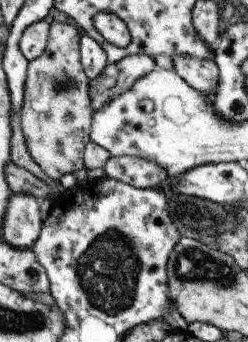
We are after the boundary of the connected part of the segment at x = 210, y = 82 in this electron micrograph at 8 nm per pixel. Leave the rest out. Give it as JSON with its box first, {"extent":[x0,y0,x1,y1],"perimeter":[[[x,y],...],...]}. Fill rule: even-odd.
{"extent":[172,55,219,101],"perimeter":[[[177,55],[173,57],[172,69],[190,87],[206,95],[210,101],[215,98],[215,87],[219,82],[219,71],[213,59],[198,59],[189,55]]]}

